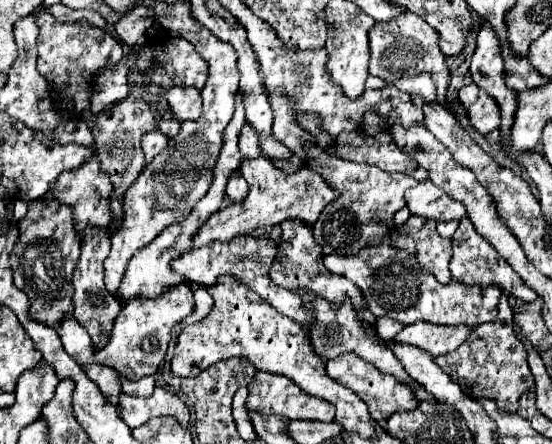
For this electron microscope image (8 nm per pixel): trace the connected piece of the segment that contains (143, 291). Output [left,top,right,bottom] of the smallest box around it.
[120,91,246,301]

